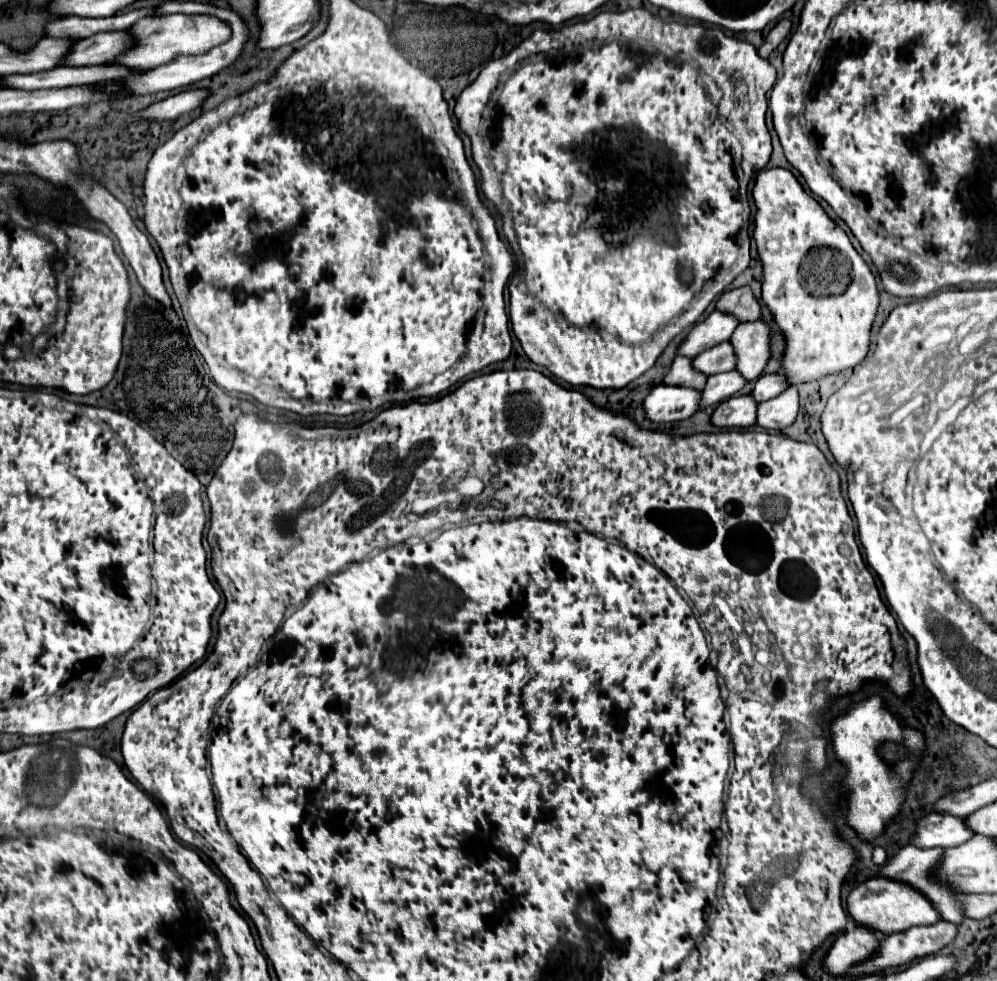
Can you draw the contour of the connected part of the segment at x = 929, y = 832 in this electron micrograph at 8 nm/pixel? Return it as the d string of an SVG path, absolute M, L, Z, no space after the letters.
M930 813L916 823L916 835L912 845L916 847L958 847L972 839L976 833L966 825L964 817L950 813Z

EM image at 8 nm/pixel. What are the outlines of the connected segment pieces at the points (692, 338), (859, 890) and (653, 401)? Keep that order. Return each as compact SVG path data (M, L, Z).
M722 311L710 313L704 321L694 325L694 329L688 333L686 341L680 345L678 355L696 357L700 351L710 349L716 343L728 341L732 337L734 329L738 327L738 323L740 321L730 313L722 313Z
M874 877L858 885L848 895L848 911L858 925L872 927L874 931L880 931L884 935L898 933L914 925L932 925L940 921L940 913L934 909L932 901L924 893L920 893L916 887L908 883L882 877Z
M658 385L644 401L646 415L656 423L682 421L700 411L702 391L682 385Z

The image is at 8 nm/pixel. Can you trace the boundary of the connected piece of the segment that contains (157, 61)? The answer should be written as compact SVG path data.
M182 13L162 15L154 19L140 19L140 23L134 23L130 31L136 39L136 47L128 51L128 55L116 59L116 63L124 63L134 69L152 69L170 63L180 55L204 55L210 49L226 43L232 35L230 25L214 15L182 15Z

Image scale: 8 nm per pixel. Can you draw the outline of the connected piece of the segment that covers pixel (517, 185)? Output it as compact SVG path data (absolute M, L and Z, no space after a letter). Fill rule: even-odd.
M628 9L628 11L616 11L616 13L602 11L588 21L564 25L560 31L534 29L532 35L524 39L518 47L514 47L508 55L486 65L480 71L478 79L458 95L454 105L454 115L458 117L462 133L464 131L474 133L472 159L480 169L480 189L484 197L494 205L494 211L508 225L506 237L512 245L518 267L524 255L522 273L518 273L520 277L512 277L508 289L512 291L510 293L512 331L518 337L530 361L544 365L552 375L572 385L592 385L598 389L622 389L630 381L646 373L656 363L656 359L664 353L668 343L678 333L682 333L688 325L699 320L708 305L716 299L714 293L720 295L724 287L730 285L734 277L748 267L750 241L748 241L748 233L744 233L744 227L750 221L750 209L748 209L746 185L760 169L766 167L770 159L772 145L770 145L770 133L766 129L766 97L774 81L776 81L776 69L756 53L754 45L740 39L732 39L724 35L718 27L706 29L702 25L664 23L658 17L650 15L646 9ZM502 73L508 73L508 77L504 83L498 83ZM498 85L506 85L506 89L498 91L500 93L498 97L506 101L506 107L494 111L492 103L490 107L486 105L488 101L492 101L492 93L494 93L492 87L498 87ZM620 181L626 183L624 191L618 191Z

